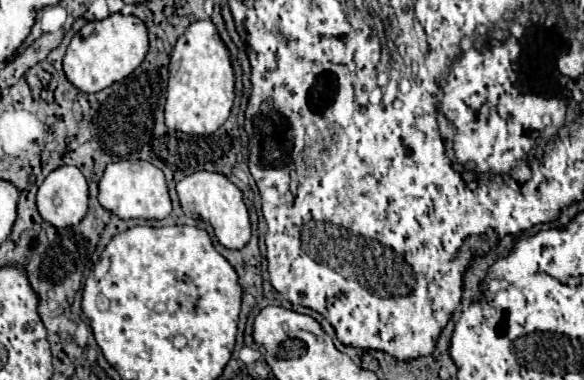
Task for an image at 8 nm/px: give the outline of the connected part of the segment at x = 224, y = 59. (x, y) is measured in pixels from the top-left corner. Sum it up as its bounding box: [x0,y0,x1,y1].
[164,19,234,135]

